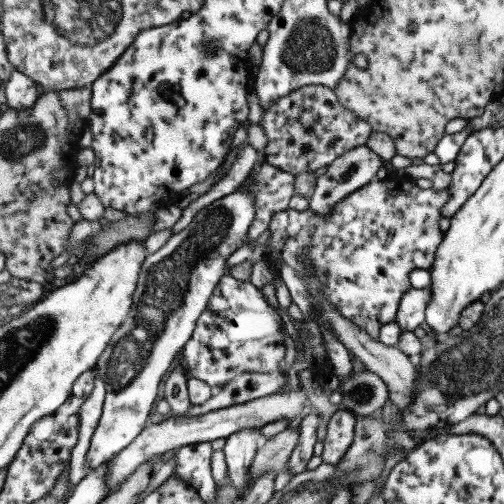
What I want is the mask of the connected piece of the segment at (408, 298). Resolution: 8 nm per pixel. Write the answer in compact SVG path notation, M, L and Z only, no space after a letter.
M410 288L400 299L396 323L402 332L413 332L425 321L425 308L432 297L431 290Z

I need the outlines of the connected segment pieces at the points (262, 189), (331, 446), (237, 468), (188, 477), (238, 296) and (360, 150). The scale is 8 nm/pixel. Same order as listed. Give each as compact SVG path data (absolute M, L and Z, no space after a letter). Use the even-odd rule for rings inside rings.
M268 163L256 164L244 182L242 189L254 191L254 220L248 228L244 244L262 239L267 234L272 216L288 209L290 198L296 195L295 175Z
M338 409L327 425L321 455L325 464L336 466L343 459L354 440L356 416L348 410Z
M260 427L244 428L225 438L222 449L226 455L228 477L232 485L246 494L248 487L248 470L257 454L257 448L265 441Z
M199 442L182 446L173 455L175 470L173 476L178 476L188 482L204 502L216 499L216 483L212 479L210 442Z
M226 274L216 284L195 330L184 346L181 362L188 376L206 382L214 392L228 387L238 374L279 370L286 356L284 324L278 307L270 304L250 279L240 281Z
M365 144L347 150L327 166L325 174L317 177L314 192L309 200L310 210L322 218L328 216L334 210L334 206L339 204L340 200L344 200L344 198L374 180L378 170L383 166L386 166L386 162Z

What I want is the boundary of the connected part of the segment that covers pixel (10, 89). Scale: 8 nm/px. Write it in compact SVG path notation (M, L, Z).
M12 69L12 74L8 84L6 84L5 95L8 107L20 110L30 109L38 98L38 88L36 81L30 79L28 75Z

